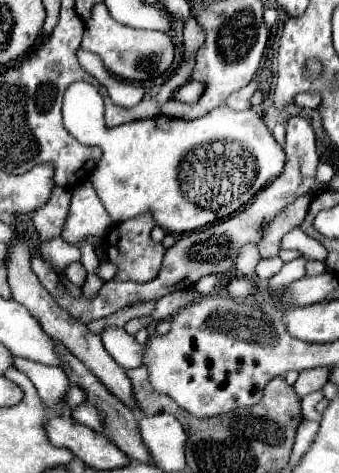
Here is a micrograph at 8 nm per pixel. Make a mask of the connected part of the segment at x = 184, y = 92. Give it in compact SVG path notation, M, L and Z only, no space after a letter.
M189 80L183 88L179 88L173 94L173 98L175 100L181 100L181 102L197 102L203 92L205 92L205 84L197 82L197 80Z

